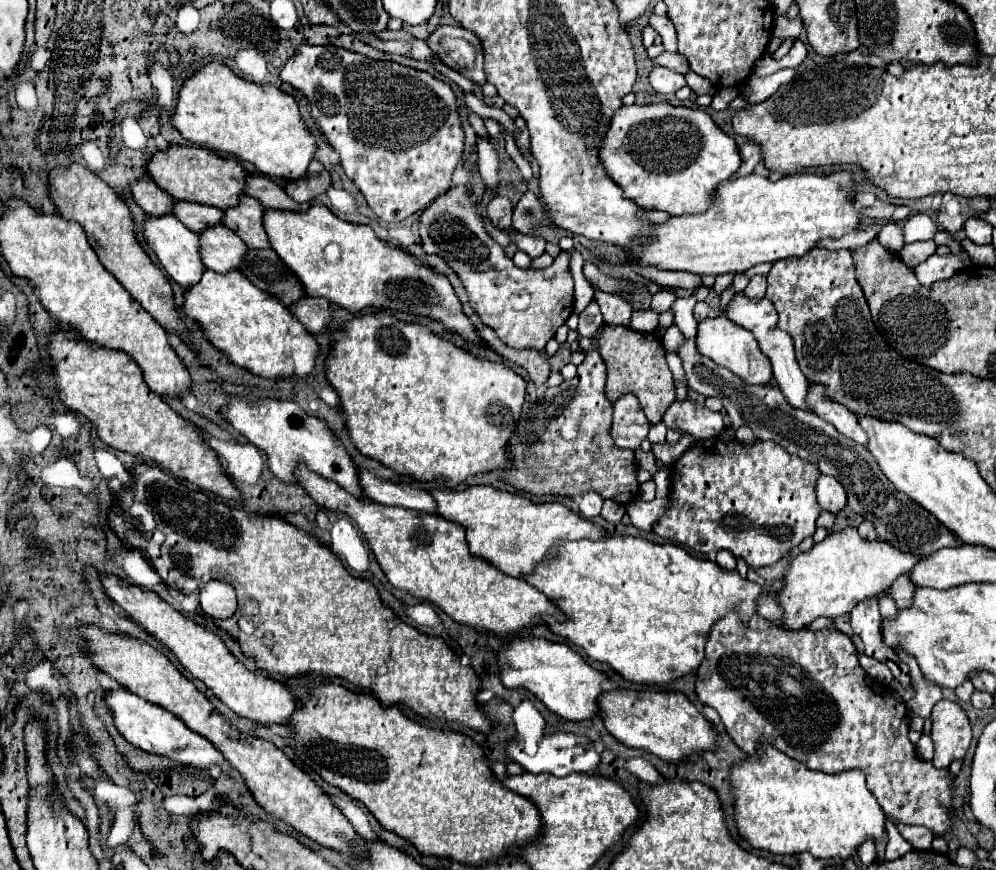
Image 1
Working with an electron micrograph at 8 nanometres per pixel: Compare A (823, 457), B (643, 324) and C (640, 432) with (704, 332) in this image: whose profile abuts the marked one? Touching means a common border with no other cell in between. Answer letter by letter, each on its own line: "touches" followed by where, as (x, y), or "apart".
A: touches (726, 368)
B: apart
C: apart

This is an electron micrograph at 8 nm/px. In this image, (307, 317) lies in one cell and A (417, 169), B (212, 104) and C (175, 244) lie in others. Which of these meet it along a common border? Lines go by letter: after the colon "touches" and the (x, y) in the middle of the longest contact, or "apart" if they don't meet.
A: apart
B: apart
C: apart

